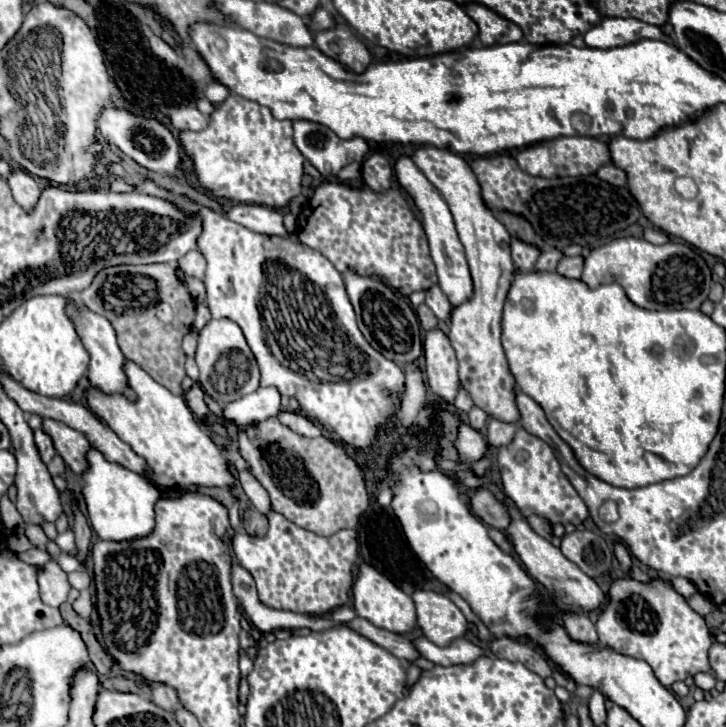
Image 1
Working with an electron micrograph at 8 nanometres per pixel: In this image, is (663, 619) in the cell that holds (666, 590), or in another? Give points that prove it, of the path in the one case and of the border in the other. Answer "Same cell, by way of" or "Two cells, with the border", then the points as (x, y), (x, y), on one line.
Same cell, by way of (667, 605)

